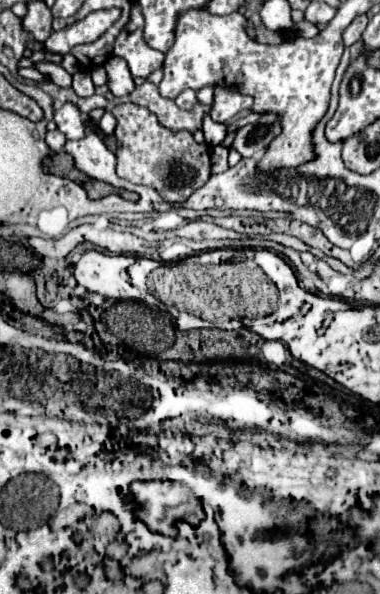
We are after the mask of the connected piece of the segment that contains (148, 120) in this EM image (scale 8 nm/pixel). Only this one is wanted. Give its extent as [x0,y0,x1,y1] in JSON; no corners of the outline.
[113,104,211,204]

